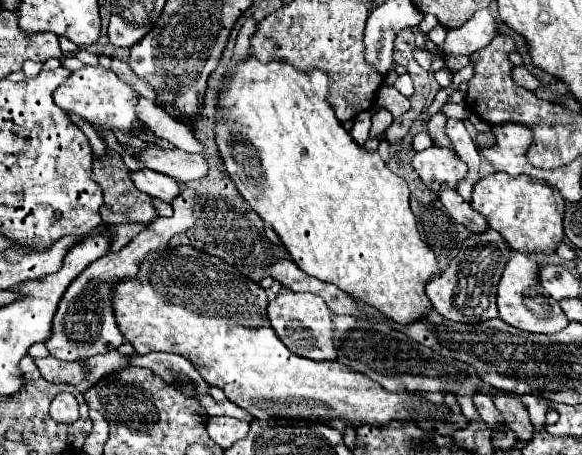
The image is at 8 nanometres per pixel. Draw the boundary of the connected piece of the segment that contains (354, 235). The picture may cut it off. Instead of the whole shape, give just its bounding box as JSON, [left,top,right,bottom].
[215,57,439,325]

